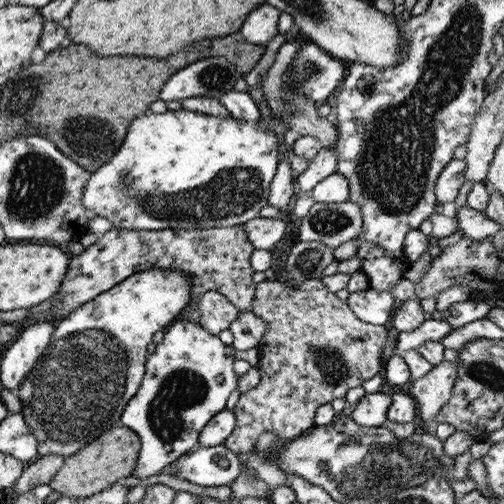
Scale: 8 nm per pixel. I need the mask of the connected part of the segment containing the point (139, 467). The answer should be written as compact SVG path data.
M181 318L178 321L172 322L164 330L164 338L162 342L158 343L154 352L147 356L145 375L143 376L139 389L136 391L136 394L128 401L122 416L118 420L120 425L131 428L139 436L141 442L138 462L134 470L136 476L139 476L143 479L148 478L149 476L154 476L154 474L162 472L165 466L168 466L168 464L174 462L174 460L176 460L181 454L190 453L192 450L198 447L200 431L204 428L204 426L206 426L206 424L208 424L210 419L214 418L216 414L219 414L226 409L226 403L229 399L229 396L231 393L237 390L239 376L234 373L234 369L232 368L232 364L234 364L235 360L231 353L232 350L233 347L222 343L218 335L210 334L198 323L188 321L187 319Z

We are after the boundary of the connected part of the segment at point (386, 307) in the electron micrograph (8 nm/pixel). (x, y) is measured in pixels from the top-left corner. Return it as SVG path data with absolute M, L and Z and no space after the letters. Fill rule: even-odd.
M368 286L363 291L351 292L345 303L362 322L390 328L396 305L394 296L389 291Z

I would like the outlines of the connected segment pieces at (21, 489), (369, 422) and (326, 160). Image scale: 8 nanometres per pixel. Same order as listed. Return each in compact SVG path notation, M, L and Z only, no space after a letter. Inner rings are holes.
M50 455L33 460L26 465L24 472L13 485L14 490L21 495L28 491L33 492L33 488L38 484L49 484L65 459L64 455Z
M388 392L366 393L352 410L352 419L359 425L375 427L387 420L391 396Z
M322 148L318 152L318 156L314 156L314 160L310 160L310 166L302 172L295 183L297 191L308 192L314 189L318 183L324 178L338 173L338 154L335 149Z

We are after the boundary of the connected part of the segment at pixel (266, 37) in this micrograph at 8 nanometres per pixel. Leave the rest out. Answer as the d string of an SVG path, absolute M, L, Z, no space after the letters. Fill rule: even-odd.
M264 2L264 6L250 12L242 26L242 35L251 43L266 45L278 34L278 21L281 10Z

